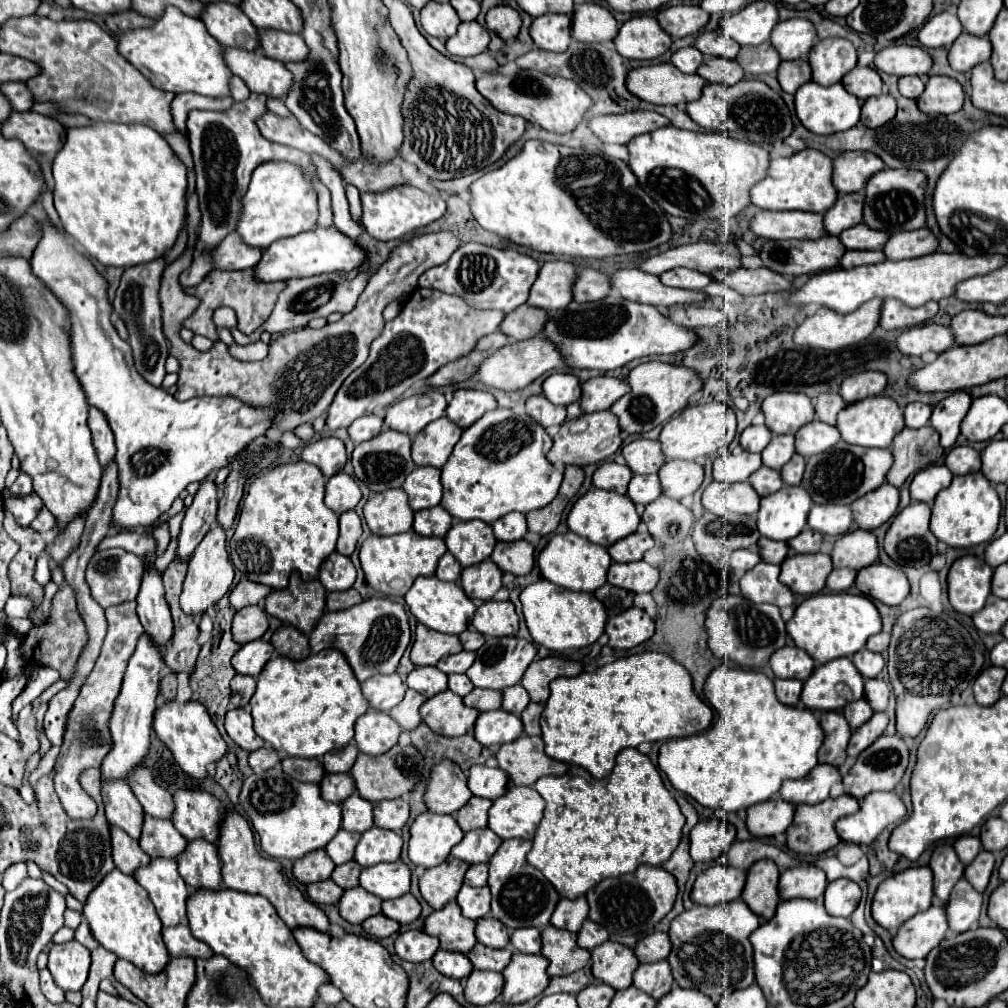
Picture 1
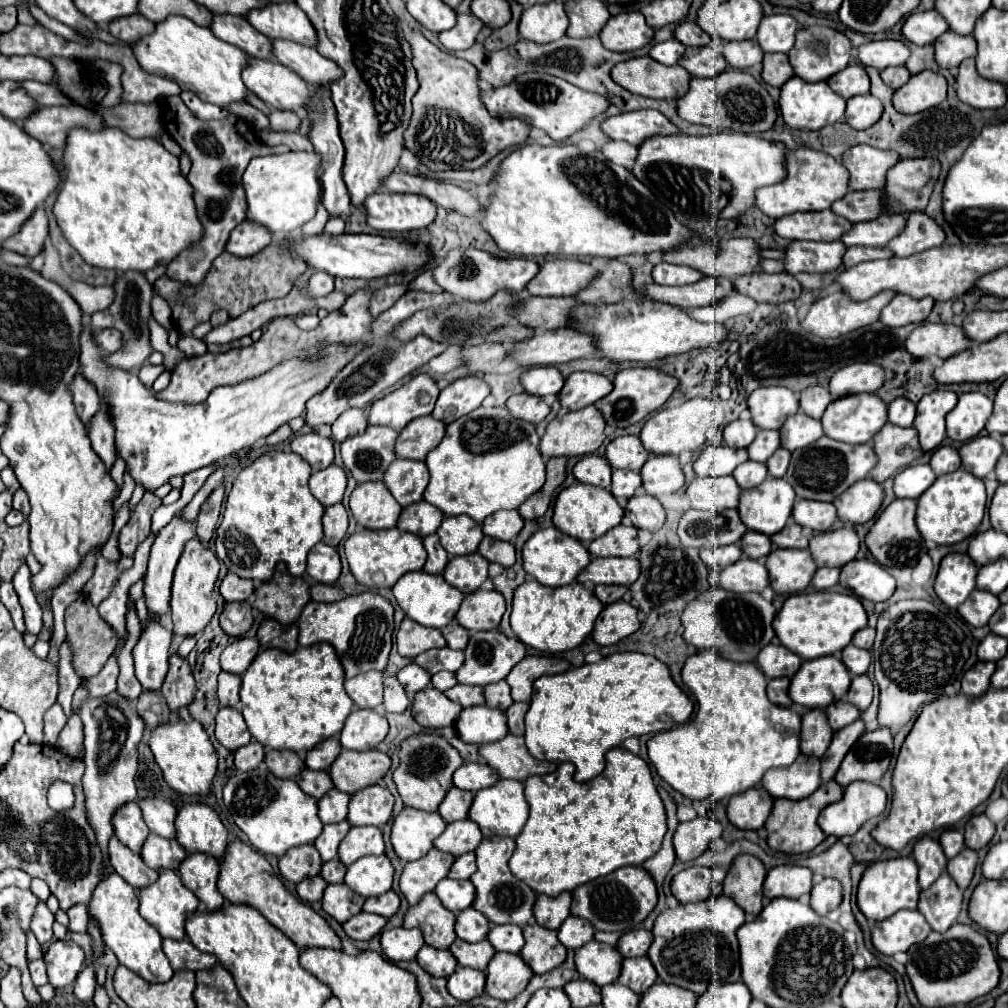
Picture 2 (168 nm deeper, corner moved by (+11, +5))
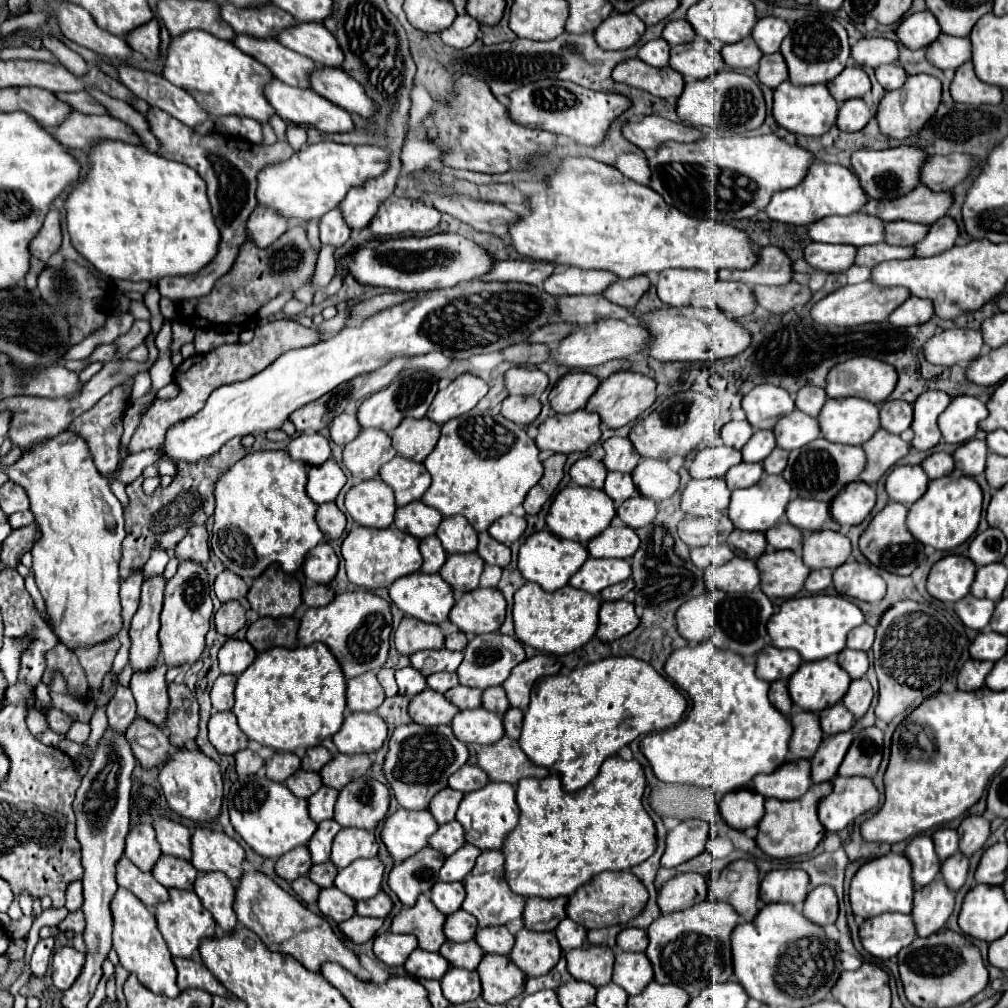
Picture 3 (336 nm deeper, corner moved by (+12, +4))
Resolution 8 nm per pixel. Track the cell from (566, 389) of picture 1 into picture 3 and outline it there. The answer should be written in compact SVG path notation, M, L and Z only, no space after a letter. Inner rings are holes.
M512 367L504 373L504 385L510 395L536 395L548 387L548 377L540 369Z

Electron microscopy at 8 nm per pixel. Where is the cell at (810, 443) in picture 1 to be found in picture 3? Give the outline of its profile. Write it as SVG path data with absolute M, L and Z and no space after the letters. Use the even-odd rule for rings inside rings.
M794 409L790 415L780 417L780 421L776 423L776 427L772 431L776 435L778 447L782 447L786 451L792 451L796 447L804 447L810 441L820 437L818 421L798 409Z

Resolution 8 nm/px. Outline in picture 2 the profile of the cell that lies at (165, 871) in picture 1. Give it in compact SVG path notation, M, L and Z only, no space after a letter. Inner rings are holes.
M161 868L157 870L157 880L149 886L143 886L137 890L139 892L139 914L163 936L163 938L185 938L185 916L193 910L197 910L199 900L197 896L183 886L181 878L177 876L175 870Z

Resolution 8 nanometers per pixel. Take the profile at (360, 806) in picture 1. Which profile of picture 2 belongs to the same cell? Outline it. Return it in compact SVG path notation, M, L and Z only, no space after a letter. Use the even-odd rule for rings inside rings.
M333 788L319 800L319 818L323 824L335 824L347 820L349 814L349 800L351 796Z

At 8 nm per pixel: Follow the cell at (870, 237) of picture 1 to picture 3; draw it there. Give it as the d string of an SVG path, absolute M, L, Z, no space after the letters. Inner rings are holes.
M912 221L886 223L886 243L890 245L916 245L928 235L928 225Z

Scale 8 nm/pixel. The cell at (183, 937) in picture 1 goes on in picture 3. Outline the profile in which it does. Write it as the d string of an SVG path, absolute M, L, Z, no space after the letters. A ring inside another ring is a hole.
M174 959L174 965L178 969L178 987L184 989L202 989L208 991L210 995L220 995L226 997L228 991L224 985L220 985L214 975L200 963L194 963L192 959Z

